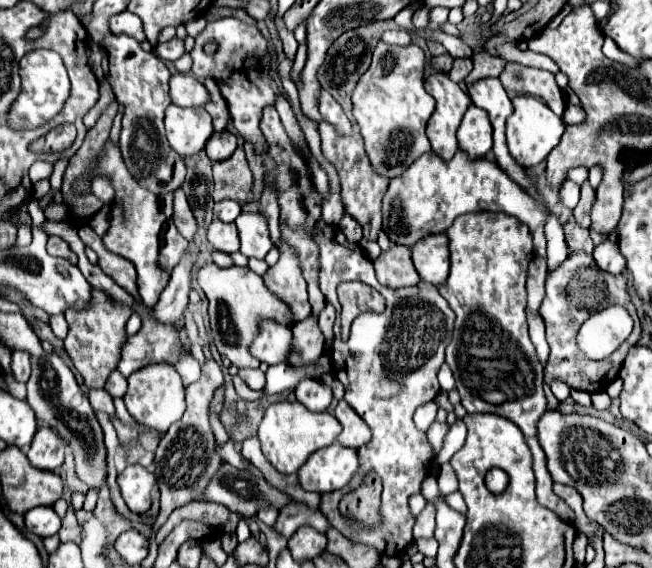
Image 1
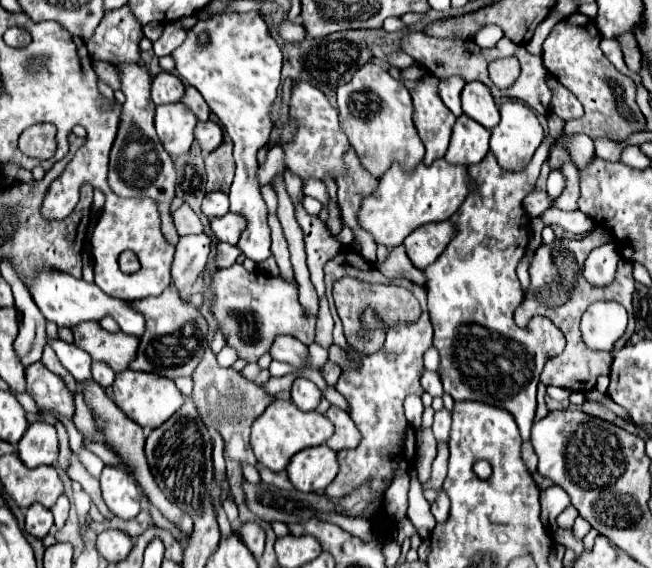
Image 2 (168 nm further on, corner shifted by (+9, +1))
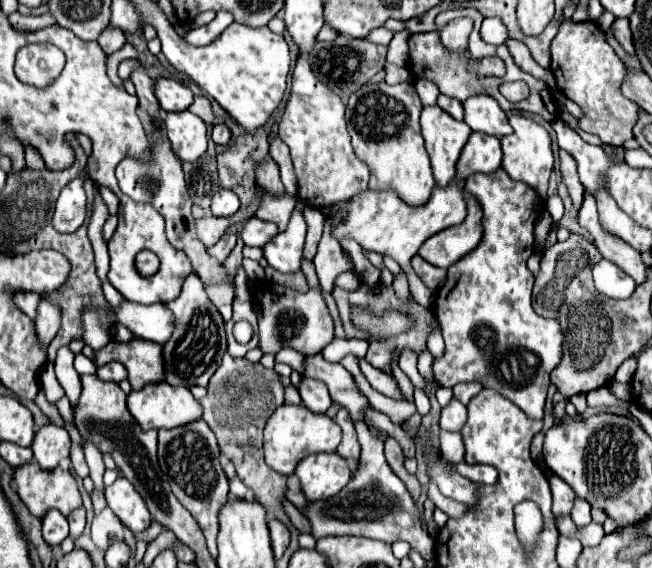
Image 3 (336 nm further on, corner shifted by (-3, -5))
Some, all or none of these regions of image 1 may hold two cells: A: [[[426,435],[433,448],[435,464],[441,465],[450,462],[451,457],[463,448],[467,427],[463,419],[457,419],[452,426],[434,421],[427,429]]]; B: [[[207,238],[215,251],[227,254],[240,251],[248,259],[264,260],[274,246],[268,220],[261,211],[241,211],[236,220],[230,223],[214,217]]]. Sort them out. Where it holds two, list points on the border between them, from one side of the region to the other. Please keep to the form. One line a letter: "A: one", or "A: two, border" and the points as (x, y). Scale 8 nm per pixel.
A: two, border (449, 426), (441, 442), (441, 447), (435, 456)
B: two, border (235, 221), (238, 236), (240, 250)

